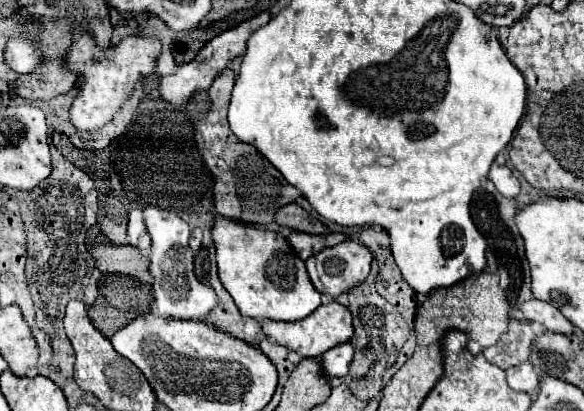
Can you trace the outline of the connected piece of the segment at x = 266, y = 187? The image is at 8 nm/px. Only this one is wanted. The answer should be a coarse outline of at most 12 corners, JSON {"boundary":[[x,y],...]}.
{"boundary":[[233,70],[197,122],[215,212],[267,226],[301,192],[227,126]]}

